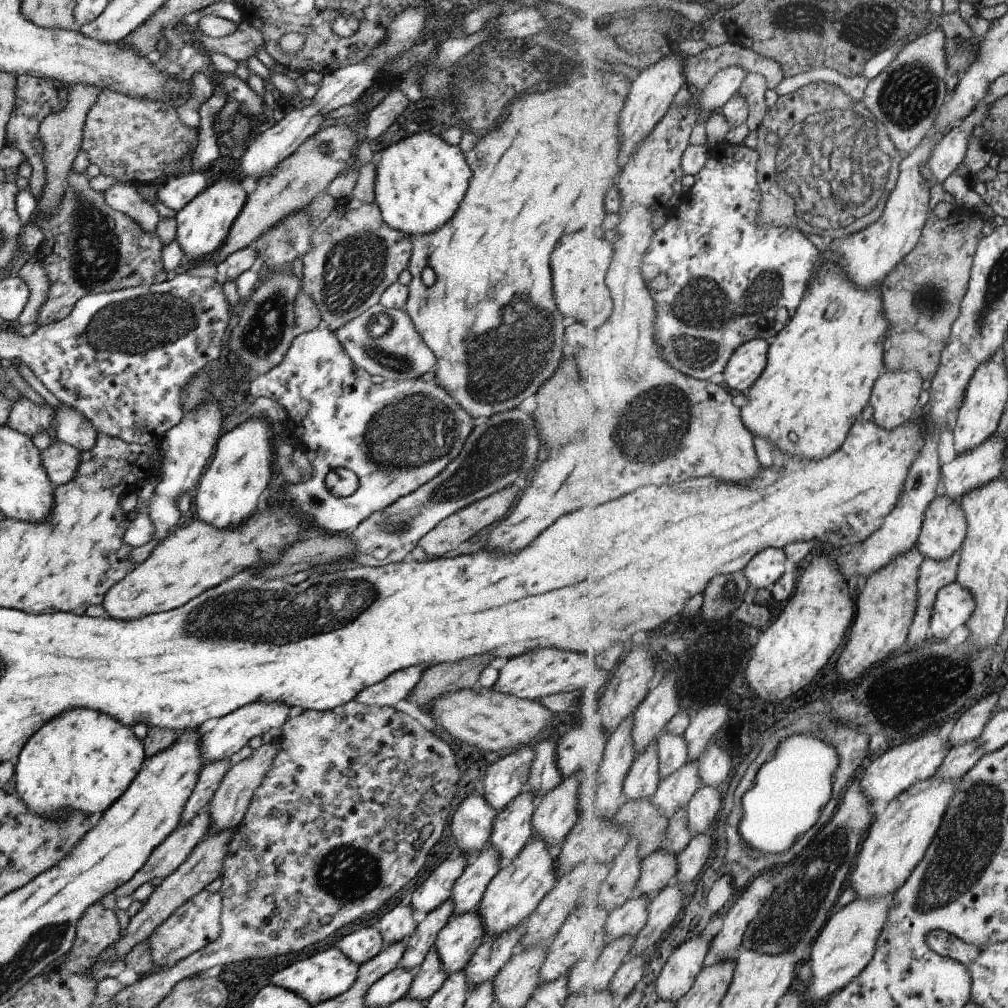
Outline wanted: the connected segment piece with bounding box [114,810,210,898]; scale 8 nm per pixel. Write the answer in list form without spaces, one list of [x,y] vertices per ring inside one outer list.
[[[207,810],[195,813],[189,822],[171,831],[147,857],[145,864],[114,891],[116,898],[131,895],[143,883],[153,878],[169,876],[191,852],[191,849],[208,834],[210,818]]]

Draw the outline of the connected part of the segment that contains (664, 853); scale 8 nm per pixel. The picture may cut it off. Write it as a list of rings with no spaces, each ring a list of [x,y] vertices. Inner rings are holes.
[[[664,847],[647,855],[642,860],[642,873],[636,894],[655,897],[667,885],[673,883],[678,874],[678,856]]]

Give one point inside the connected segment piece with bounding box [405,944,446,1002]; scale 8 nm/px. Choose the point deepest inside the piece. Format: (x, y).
(429, 976)

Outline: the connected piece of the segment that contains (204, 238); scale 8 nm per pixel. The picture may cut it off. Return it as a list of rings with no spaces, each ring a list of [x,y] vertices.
[[[221,177],[206,186],[203,191],[194,196],[183,208],[180,208],[174,219],[176,220],[176,238],[184,252],[187,266],[198,264],[203,257],[208,257],[213,251],[222,246],[230,229],[231,223],[242,209],[246,199],[241,185],[242,179]]]

